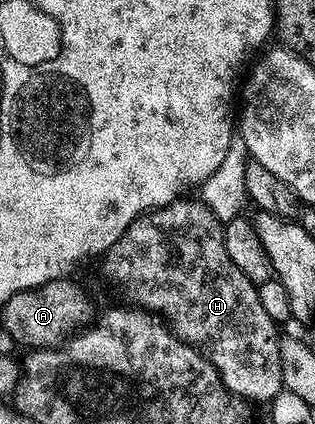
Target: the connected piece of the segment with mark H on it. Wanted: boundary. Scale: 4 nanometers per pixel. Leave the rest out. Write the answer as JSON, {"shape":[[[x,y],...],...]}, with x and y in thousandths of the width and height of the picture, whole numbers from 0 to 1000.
{"shape":[[[565,469],[543,476],[540,483],[511,483],[505,491],[479,493],[429,514],[403,535],[403,545],[390,545],[384,561],[327,599],[327,613],[317,618],[317,623],[324,620],[321,634],[333,642],[337,658],[410,708],[400,712],[413,722],[473,731],[476,738],[508,748],[571,804],[590,804],[616,823],[635,823],[660,842],[663,854],[683,863],[689,882],[702,889],[705,903],[727,917],[730,929],[752,934],[756,927],[759,934],[781,936],[790,946],[863,948],[870,932],[889,927],[898,915],[892,906],[892,807],[886,783],[879,785],[883,759],[867,757],[860,743],[848,743],[848,731],[835,724],[835,705],[822,700],[819,675],[740,618],[733,601],[721,597],[708,524],[651,483],[648,474],[635,469],[600,472]]]}

